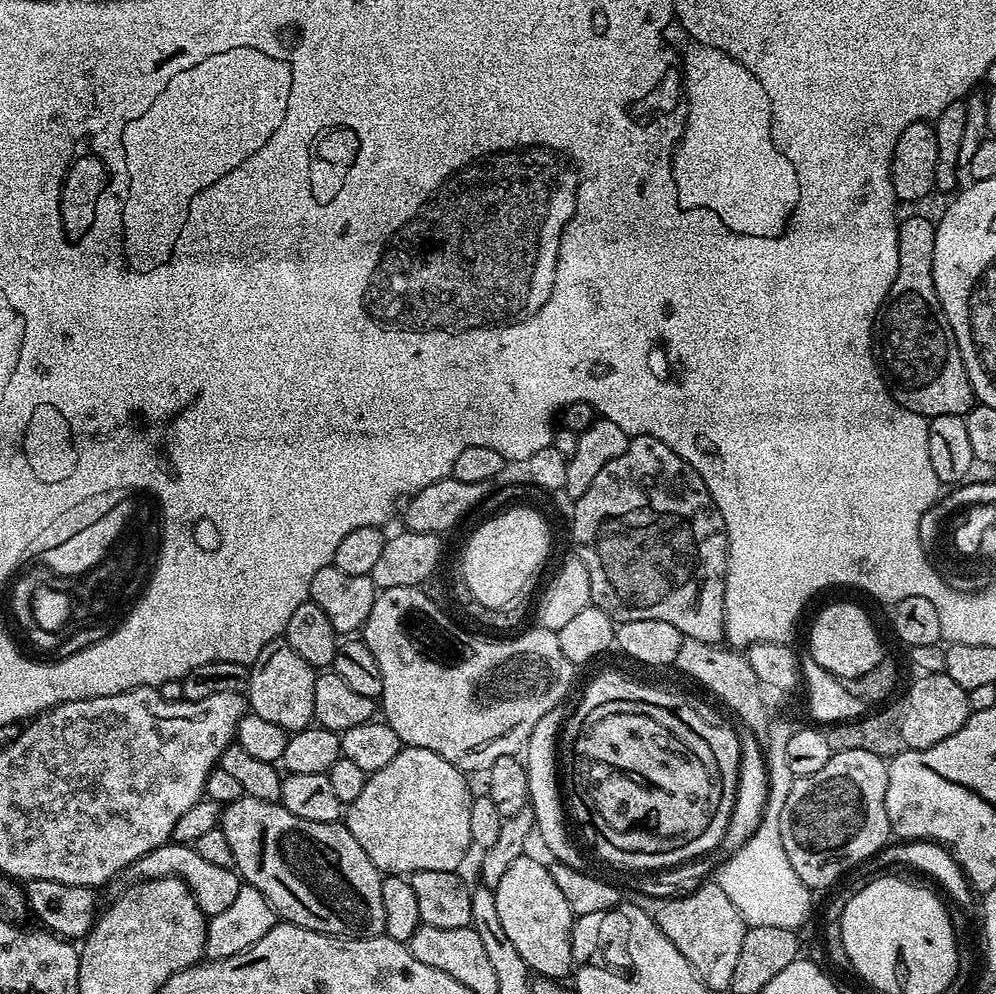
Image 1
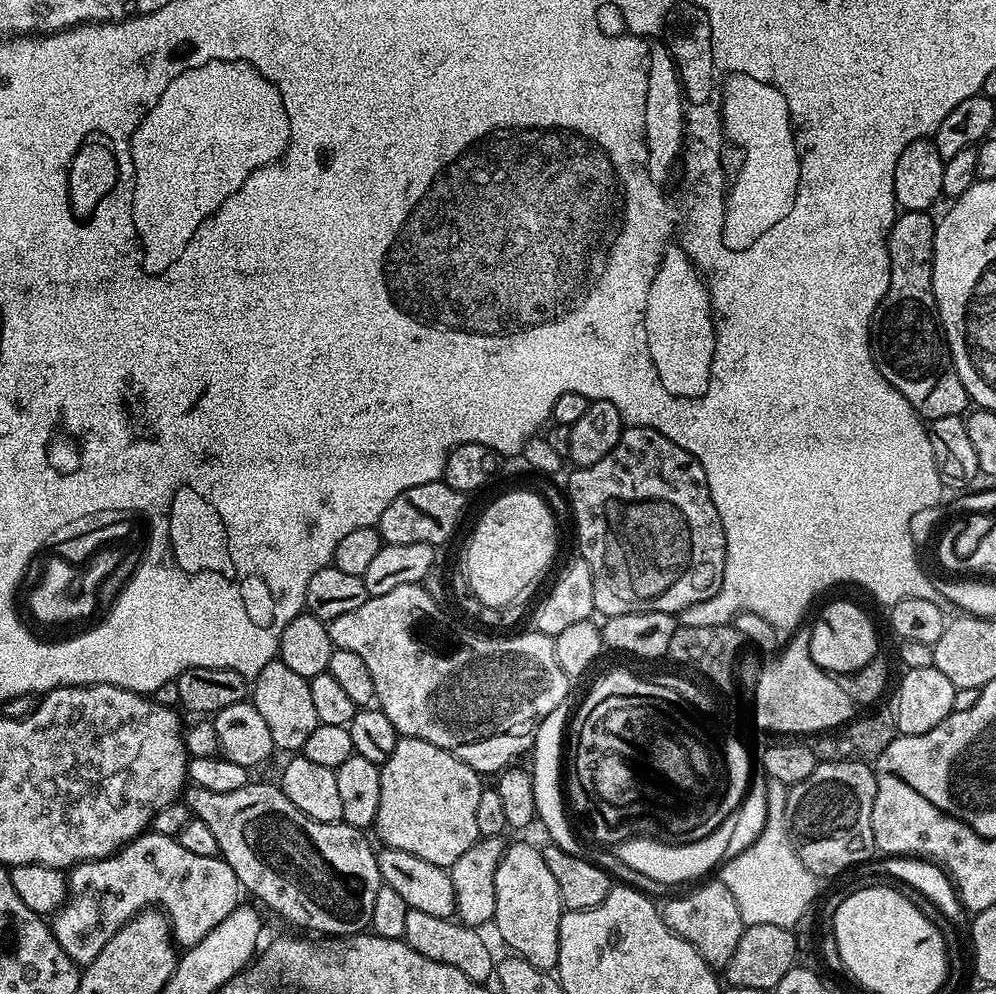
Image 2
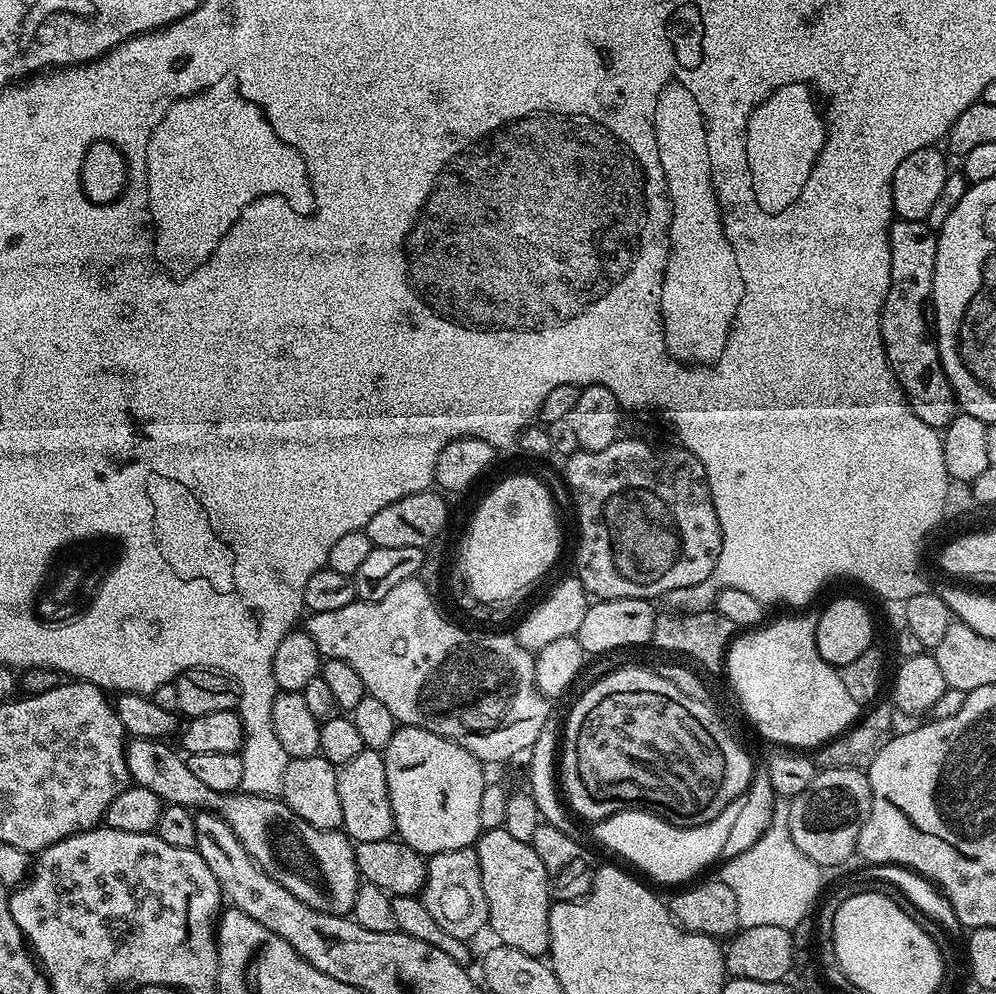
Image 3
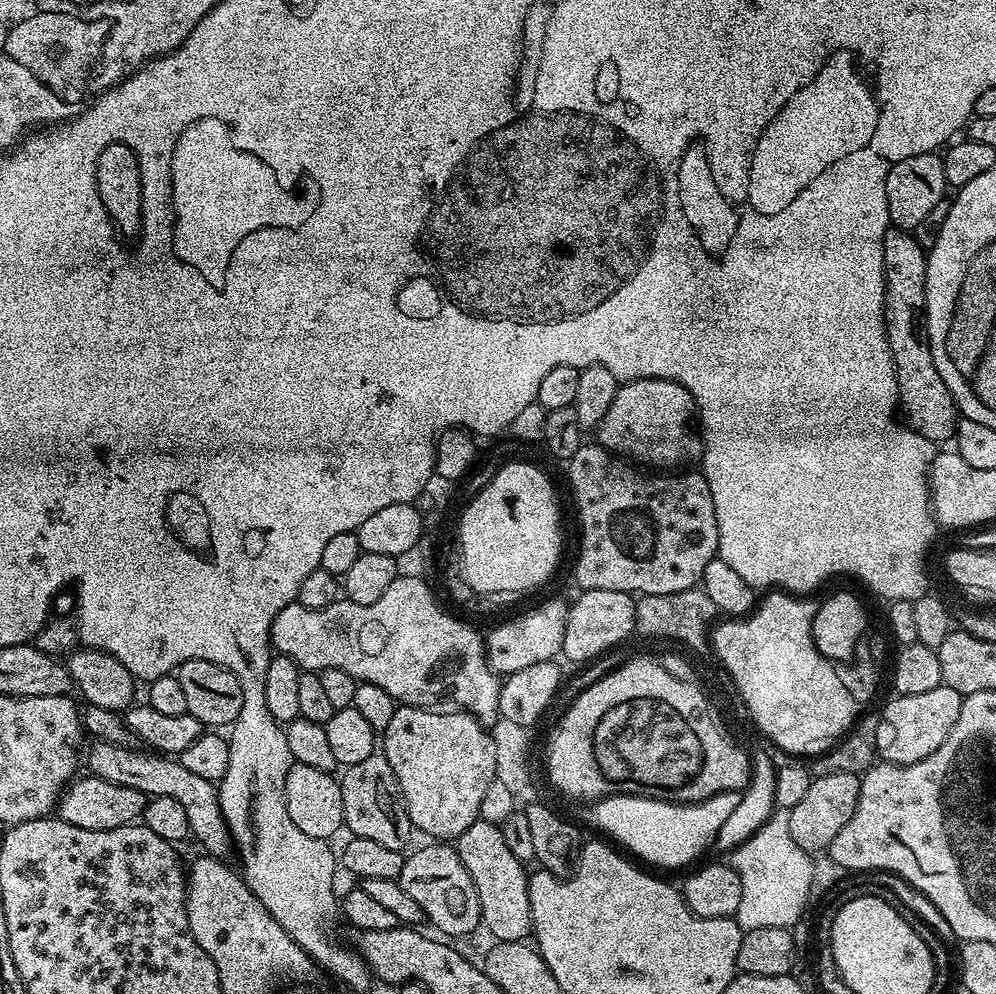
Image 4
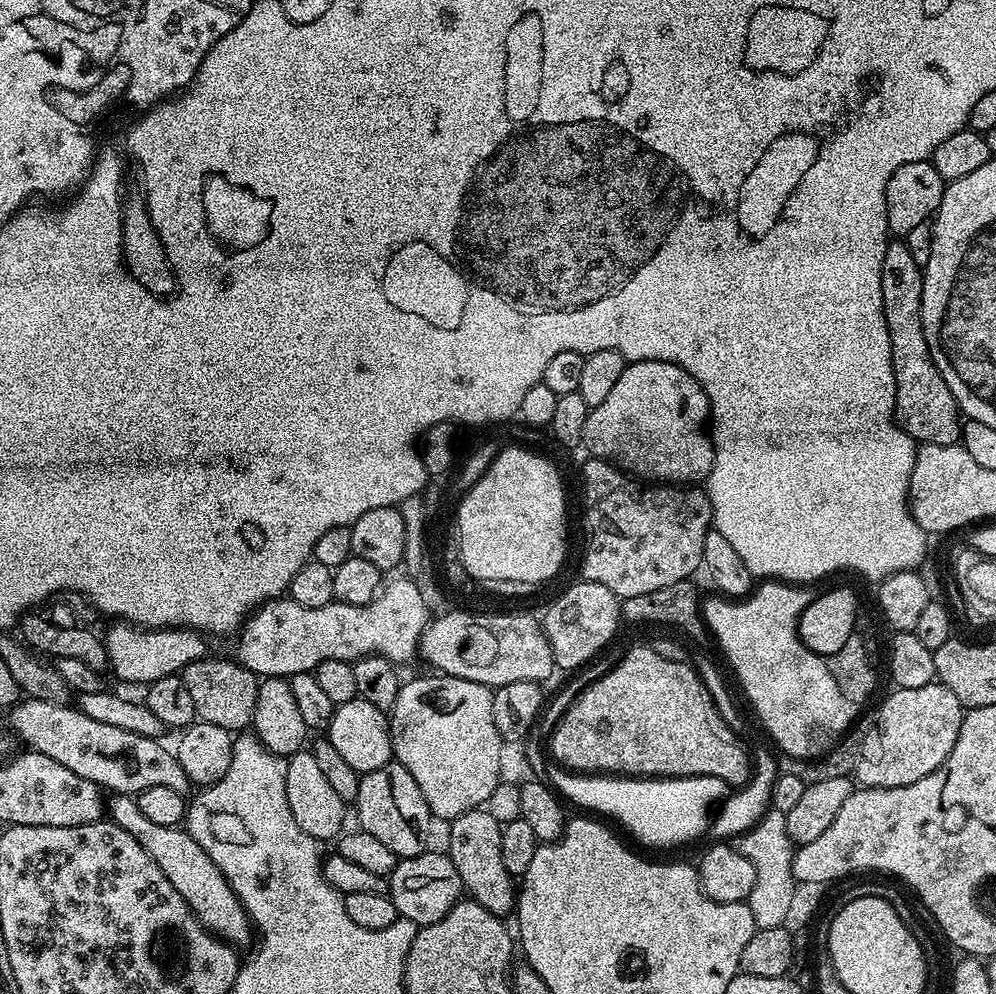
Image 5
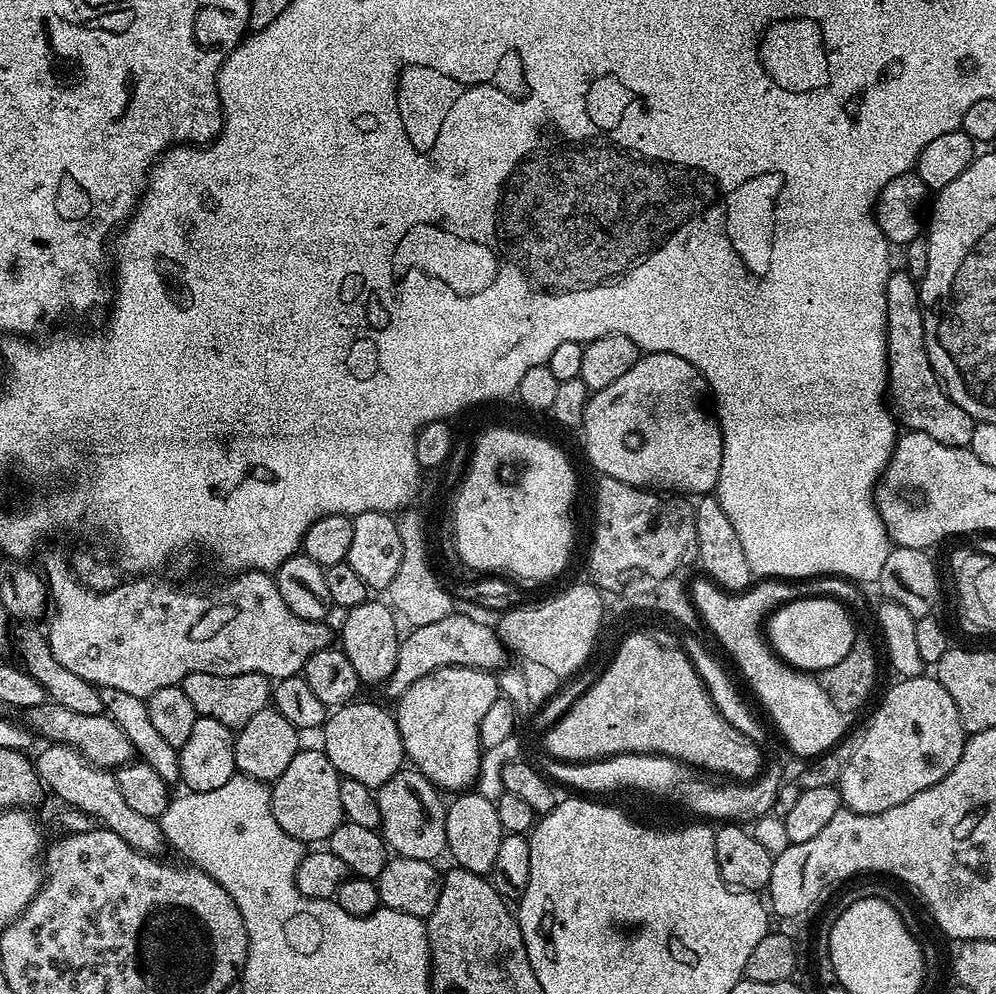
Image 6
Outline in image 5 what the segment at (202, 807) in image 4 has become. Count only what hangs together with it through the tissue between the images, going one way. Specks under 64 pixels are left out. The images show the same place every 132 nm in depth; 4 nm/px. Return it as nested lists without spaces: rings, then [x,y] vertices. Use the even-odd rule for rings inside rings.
[[[21,699],[19,704],[12,705],[7,716],[7,727],[14,736],[16,731],[24,746],[46,754],[46,758],[54,758],[54,762],[62,762],[66,770],[74,770],[74,774],[94,782],[101,790],[135,794],[150,790],[150,786],[166,786],[182,793],[189,791],[186,770],[182,770],[175,751],[163,748],[159,739],[130,734],[130,730],[118,730],[118,726],[106,726],[106,722],[94,722],[94,718],[76,706],[41,700]]]

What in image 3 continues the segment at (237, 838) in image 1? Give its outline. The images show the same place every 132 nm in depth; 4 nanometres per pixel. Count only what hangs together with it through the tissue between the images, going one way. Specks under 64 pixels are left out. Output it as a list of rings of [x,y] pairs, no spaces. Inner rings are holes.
[[[148,736],[129,739],[124,753],[131,783],[137,788],[145,788],[158,794],[158,798],[164,801],[165,805],[183,804],[184,807],[193,810],[217,812],[228,823],[230,830],[234,830],[238,842],[246,846],[246,854],[250,854],[250,858],[254,858],[254,862],[263,872],[270,874],[274,882],[286,886],[286,890],[290,890],[290,894],[294,894],[298,902],[306,902],[306,906],[314,910],[335,916],[348,916],[351,913],[354,898],[362,881],[356,865],[353,841],[349,840],[343,831],[318,830],[318,826],[302,822],[302,818],[298,818],[298,814],[294,814],[294,810],[290,810],[290,806],[285,804],[283,799],[274,796],[250,796],[243,790],[235,792],[210,790],[204,783],[198,782],[198,777],[190,771],[187,759],[175,747],[173,748],[164,740],[151,740]]]

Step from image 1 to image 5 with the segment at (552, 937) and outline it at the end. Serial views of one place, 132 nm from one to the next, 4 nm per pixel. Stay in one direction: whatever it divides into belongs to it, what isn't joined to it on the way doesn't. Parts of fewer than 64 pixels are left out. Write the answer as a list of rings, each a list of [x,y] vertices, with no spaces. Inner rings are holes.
[[[486,810],[467,812],[451,821],[448,832],[448,848],[446,855],[454,862],[454,870],[458,870],[458,878],[462,878],[464,892],[483,911],[504,918],[515,909],[518,899],[518,888],[514,878],[506,870],[502,862],[502,825]]]

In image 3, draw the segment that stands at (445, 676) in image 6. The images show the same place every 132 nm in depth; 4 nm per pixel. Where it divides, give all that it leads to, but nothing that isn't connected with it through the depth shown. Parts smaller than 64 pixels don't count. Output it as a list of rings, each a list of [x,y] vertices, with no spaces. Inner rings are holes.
[[[407,726],[397,727],[382,755],[399,839],[425,858],[475,845],[482,831],[478,809],[485,785],[484,765],[477,756],[430,730]]]

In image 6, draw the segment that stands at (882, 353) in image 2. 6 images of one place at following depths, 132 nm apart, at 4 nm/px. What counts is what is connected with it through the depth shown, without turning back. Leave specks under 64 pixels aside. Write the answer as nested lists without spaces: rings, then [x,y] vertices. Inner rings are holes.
[[[903,270],[889,271],[886,282],[886,350],[888,351],[886,396],[897,421],[907,431],[927,434],[929,438],[934,438],[934,442],[942,442],[942,446],[947,448],[968,448],[970,438],[974,438],[977,421],[948,396],[940,379],[936,377],[935,370],[930,366],[930,354],[926,350],[924,307],[920,305],[920,285],[909,272]]]

